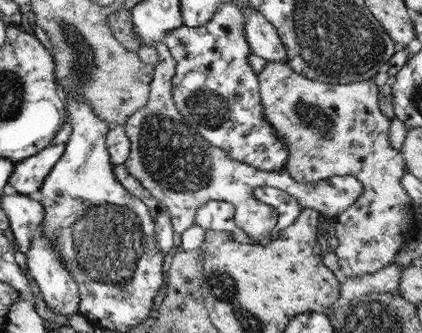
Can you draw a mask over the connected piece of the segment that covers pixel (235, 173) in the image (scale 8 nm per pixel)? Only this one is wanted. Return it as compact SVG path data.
M162 40L155 42L152 47L158 51L159 61L153 74L149 102L123 125L131 142L131 151L124 167L132 178L136 178L142 187L148 189L153 198L166 206L173 231L182 234L195 226L198 210L206 203L216 200L232 202L236 208L236 226L250 238L263 242L278 224L278 212L269 204L258 201L255 190L278 188L298 200L303 209L312 208L330 218L345 212L362 195L364 185L350 176L334 176L328 181L302 184L285 169L266 172L249 166L249 163L230 158L227 150L215 147L193 127L184 123L184 115L173 98L177 61Z

